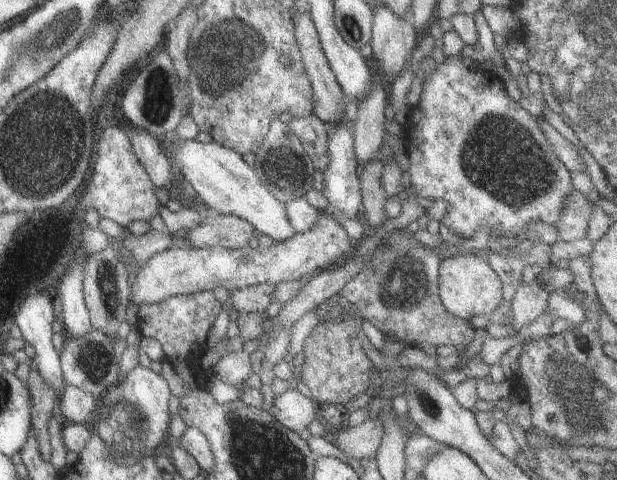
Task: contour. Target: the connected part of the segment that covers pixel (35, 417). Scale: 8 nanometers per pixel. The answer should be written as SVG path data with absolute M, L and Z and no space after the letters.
M34 362L31 363L29 379L27 379L29 394L32 398L32 411L30 425L36 440L41 458L50 462L51 447L48 433L49 418L51 418L55 401L59 398L57 392L44 385L37 374Z

